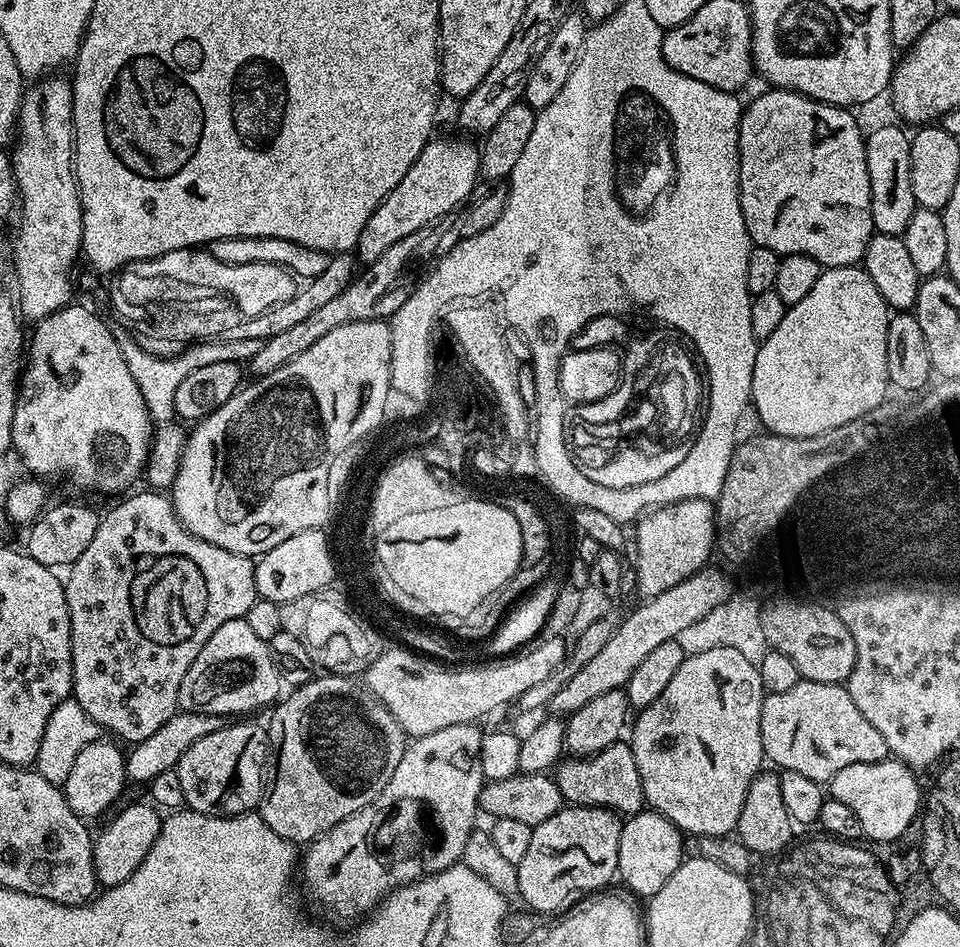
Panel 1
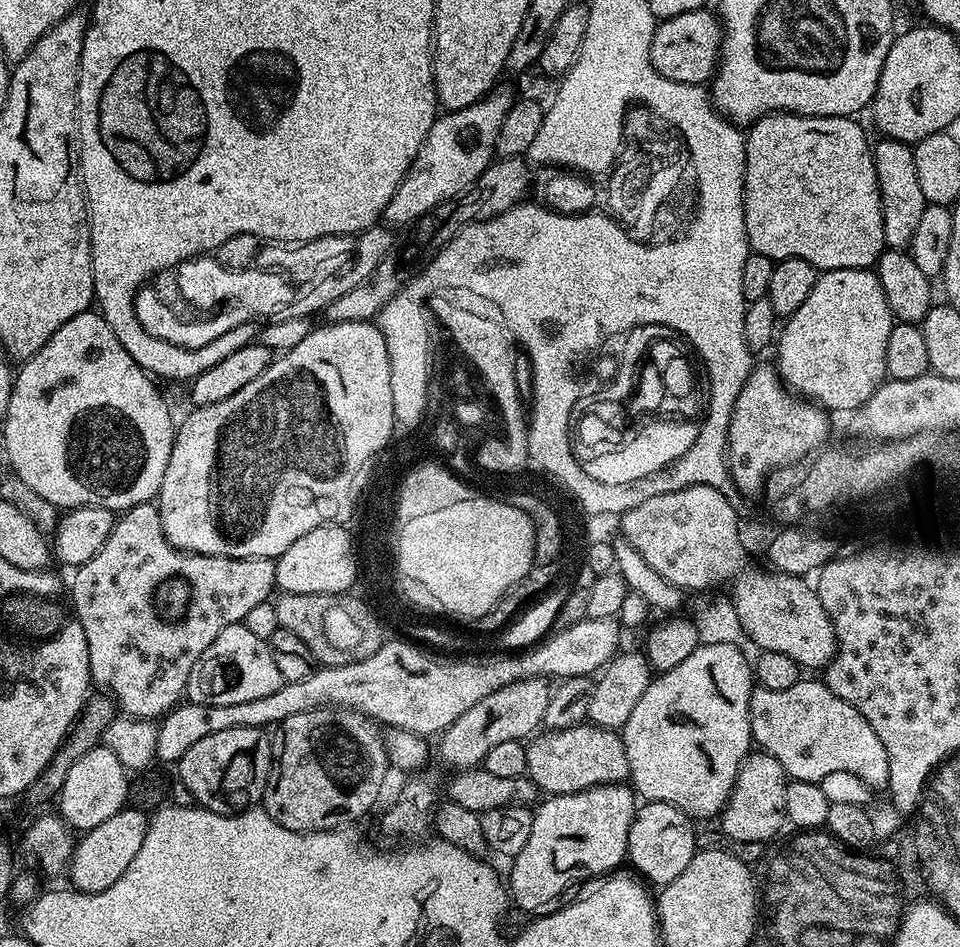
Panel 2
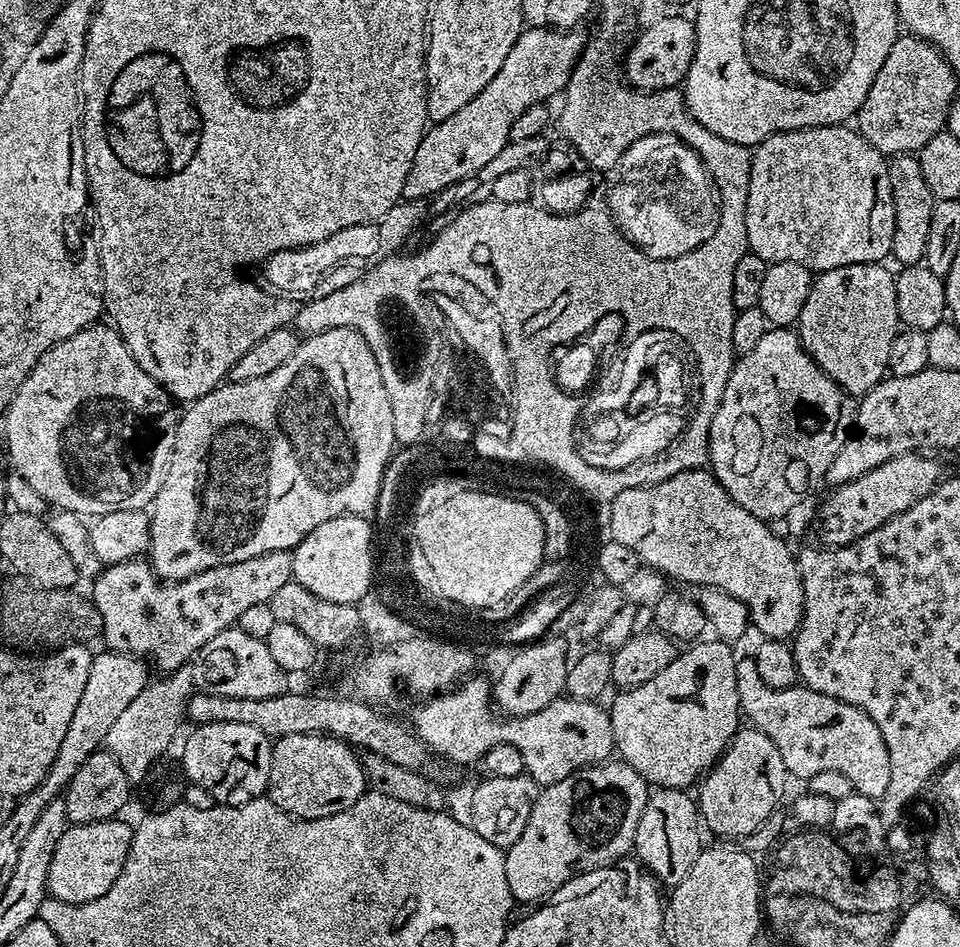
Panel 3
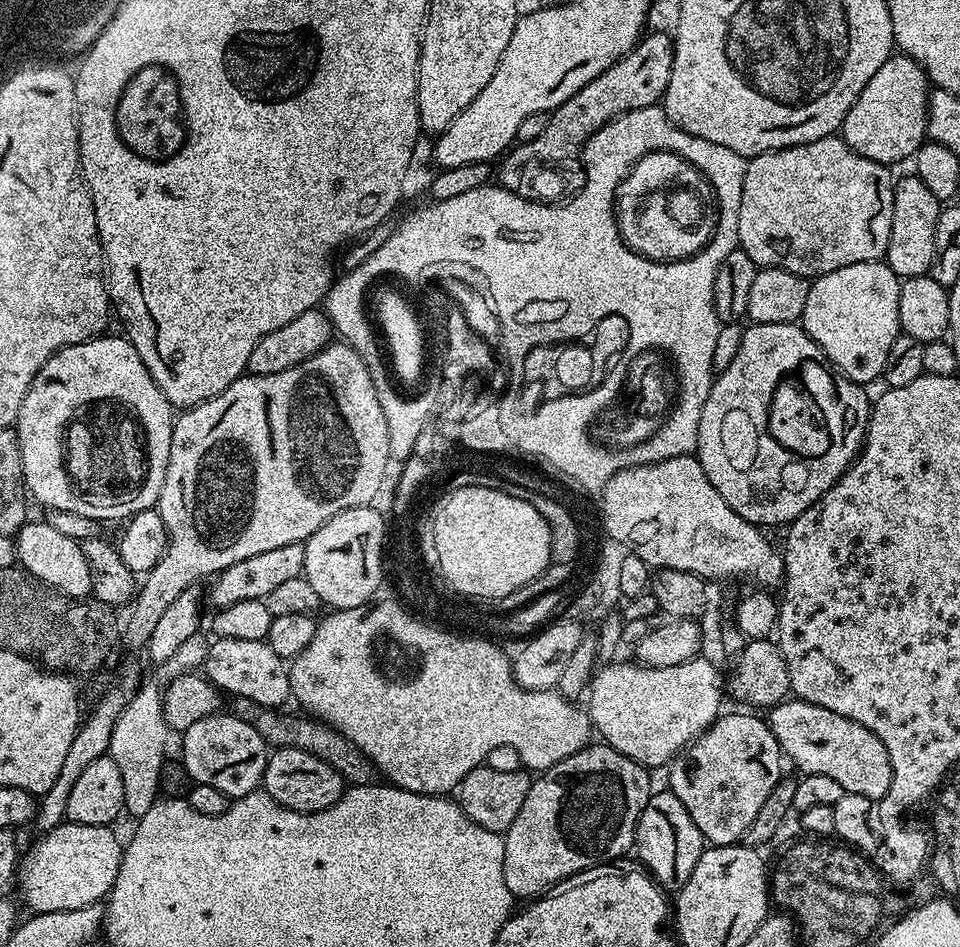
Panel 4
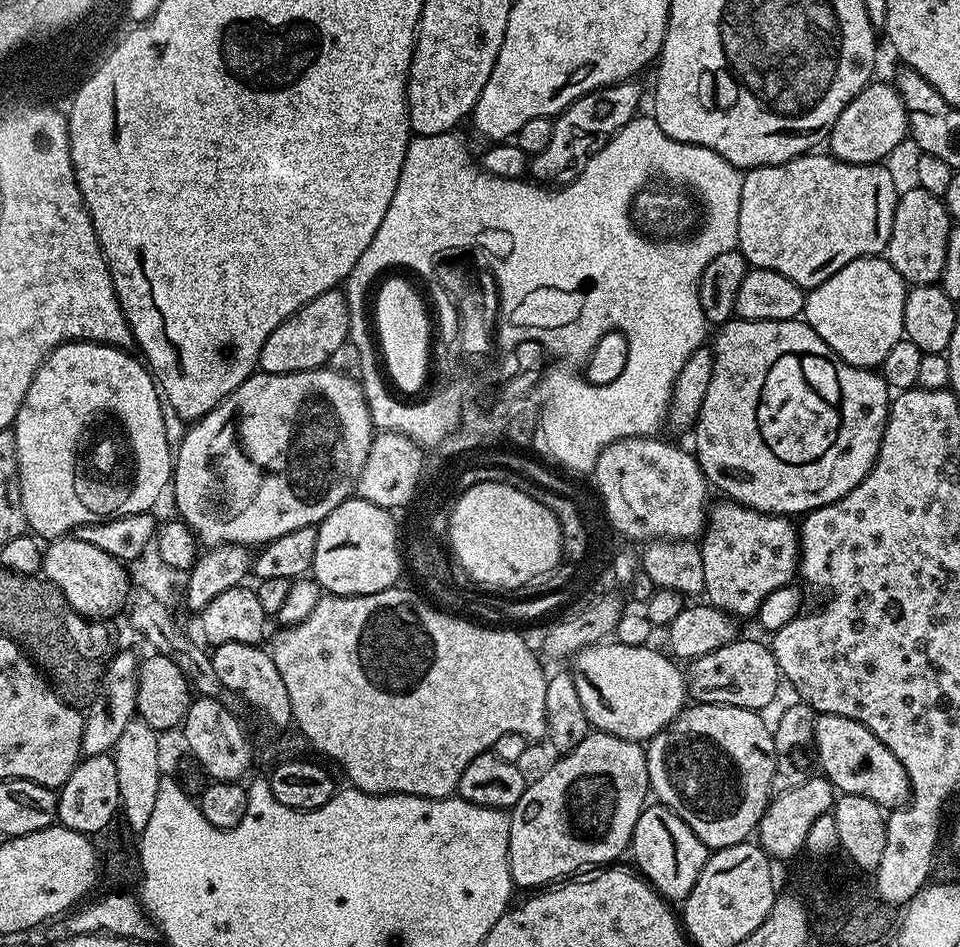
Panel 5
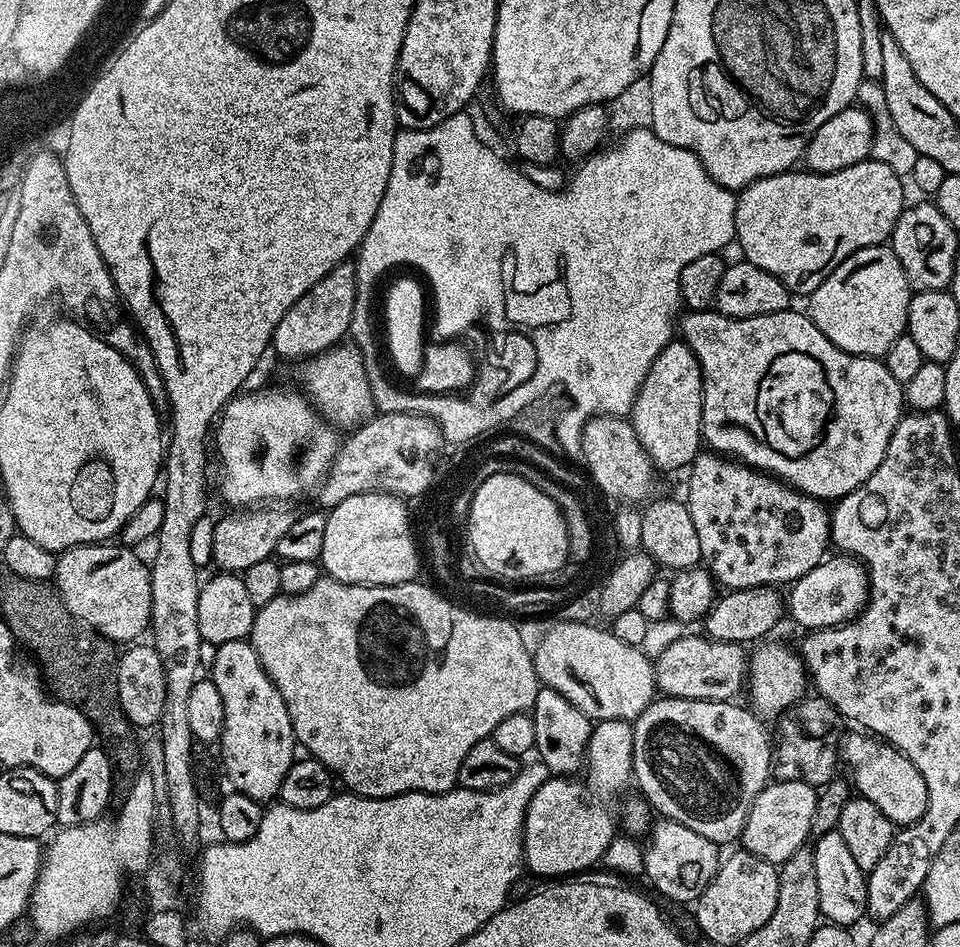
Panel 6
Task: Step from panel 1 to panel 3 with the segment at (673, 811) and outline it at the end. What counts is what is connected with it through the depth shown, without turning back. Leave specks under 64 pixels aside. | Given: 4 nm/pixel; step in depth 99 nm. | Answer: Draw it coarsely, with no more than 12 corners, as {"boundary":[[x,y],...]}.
{"boundary":[[685,647],[610,704],[619,759],[691,789],[741,727],[737,653]]}

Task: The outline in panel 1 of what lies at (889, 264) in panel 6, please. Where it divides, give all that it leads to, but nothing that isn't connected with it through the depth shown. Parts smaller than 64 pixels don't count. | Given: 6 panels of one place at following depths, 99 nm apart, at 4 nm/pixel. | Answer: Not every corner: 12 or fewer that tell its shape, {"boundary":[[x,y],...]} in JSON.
{"boundary":[[824,268],[757,347],[769,433],[822,434],[888,383],[888,303]]}

